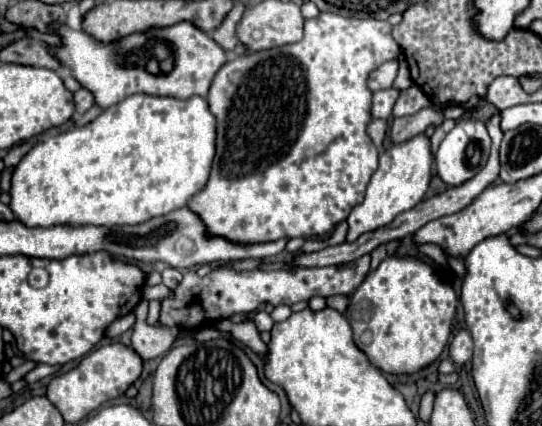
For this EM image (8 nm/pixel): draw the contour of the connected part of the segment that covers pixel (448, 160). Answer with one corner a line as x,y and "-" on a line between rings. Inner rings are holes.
463,117
441,141
441,145
435,153
435,169
437,169
439,177
443,179
443,183
447,183
451,187
461,185
483,169
483,165
487,163
487,157
489,157
489,149
491,149
491,137
485,129
485,123
471,119
471,117
-
469,123
475,123
475,129

